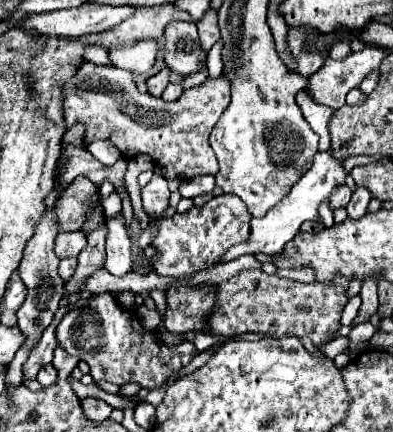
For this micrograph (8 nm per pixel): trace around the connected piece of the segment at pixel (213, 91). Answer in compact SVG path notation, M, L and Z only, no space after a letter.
M83 62L75 76L63 84L63 118L65 126L73 128L73 124L85 124L85 146L93 140L111 140L125 158L133 158L137 154L151 154L157 166L165 170L165 178L181 178L189 180L201 174L213 174L219 170L213 148L209 146L209 134L217 124L219 116L229 104L229 82L219 76L217 80L205 80L199 88L185 90L179 100L165 102L163 98L155 98L149 94L141 94L133 82L133 74L129 70L113 68L113 66L97 66L93 62Z

